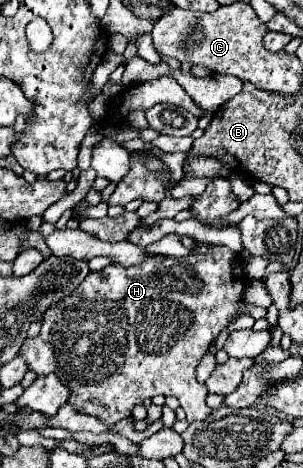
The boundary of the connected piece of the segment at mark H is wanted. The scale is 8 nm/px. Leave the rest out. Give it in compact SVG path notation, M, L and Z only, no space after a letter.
M211 246L205 254L193 248L189 256L181 258L157 254L153 260L145 260L145 264L135 264L133 268L107 266L99 272L89 272L71 296L65 296L65 300L59 300L45 312L41 332L35 340L23 342L19 356L25 358L27 368L37 376L57 374L71 390L69 404L109 426L121 418L129 418L133 406L157 394L179 398L187 422L203 420L211 408L205 404L207 388L195 378L201 356L237 316L251 314L259 320L267 314L265 308L243 302L243 282L239 256L225 246Z

